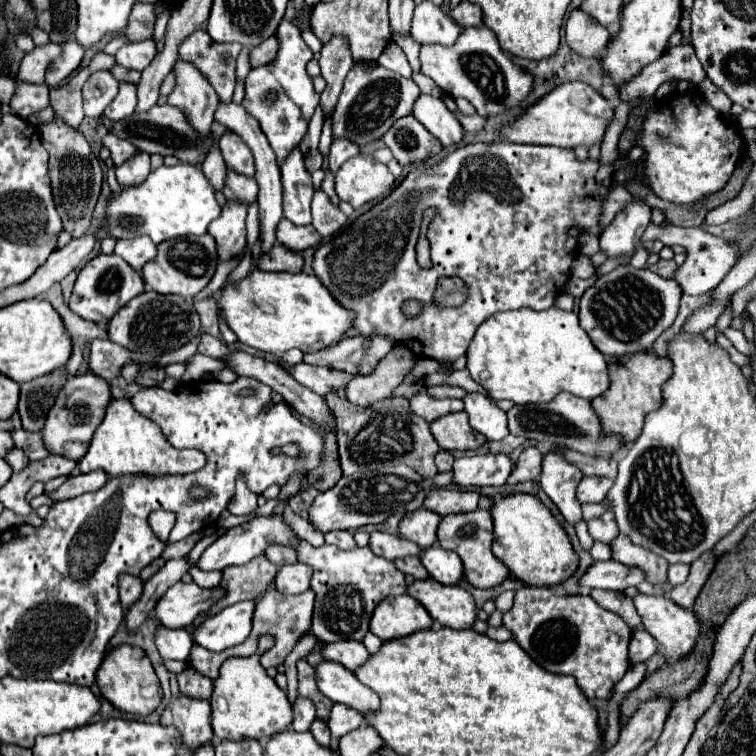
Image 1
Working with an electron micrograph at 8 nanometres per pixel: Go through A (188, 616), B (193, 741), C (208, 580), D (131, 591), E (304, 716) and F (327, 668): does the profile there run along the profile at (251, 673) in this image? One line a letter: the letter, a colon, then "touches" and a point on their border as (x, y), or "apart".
A: apart
B: touches (211, 720)
C: apart
D: apart
E: touches (292, 715)
F: apart

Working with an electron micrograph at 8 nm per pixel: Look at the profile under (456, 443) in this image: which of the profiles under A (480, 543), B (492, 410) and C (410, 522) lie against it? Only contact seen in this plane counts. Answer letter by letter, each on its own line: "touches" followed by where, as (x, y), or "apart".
A: apart
B: touches (472, 426)
C: apart

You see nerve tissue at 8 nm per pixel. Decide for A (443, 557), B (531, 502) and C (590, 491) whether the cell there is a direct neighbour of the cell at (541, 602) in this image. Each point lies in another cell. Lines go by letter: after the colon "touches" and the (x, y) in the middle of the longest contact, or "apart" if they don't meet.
A: apart
B: touches (538, 586)
C: apart

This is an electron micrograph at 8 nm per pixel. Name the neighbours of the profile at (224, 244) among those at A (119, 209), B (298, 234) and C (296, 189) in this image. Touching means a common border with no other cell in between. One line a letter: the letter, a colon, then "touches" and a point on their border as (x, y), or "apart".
A: touches (214, 219)
B: apart
C: apart

